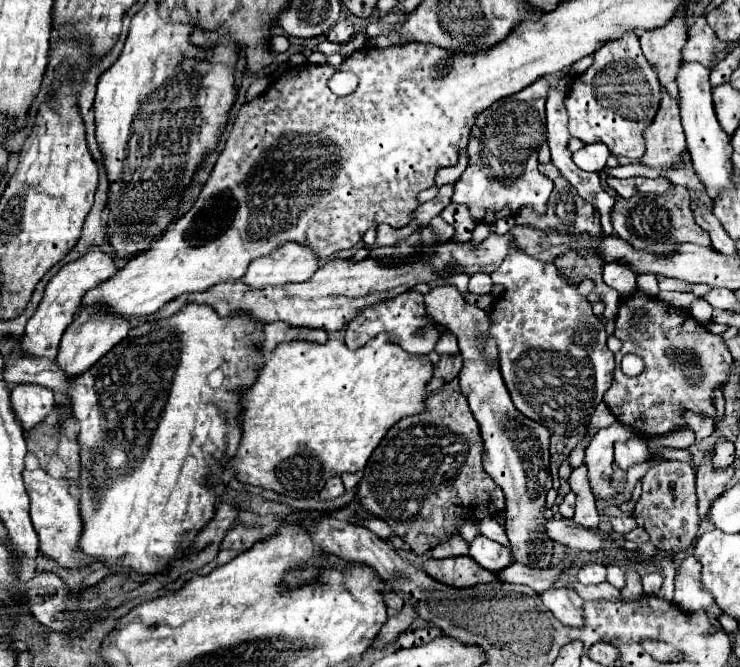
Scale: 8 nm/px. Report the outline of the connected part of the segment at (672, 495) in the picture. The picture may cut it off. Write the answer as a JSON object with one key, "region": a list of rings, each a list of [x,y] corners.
{"region":[[[661,461],[653,465],[641,479],[643,493],[633,509],[635,521],[649,533],[649,541],[661,551],[683,551],[687,549],[699,529],[697,495],[695,495],[695,469],[685,461]]]}

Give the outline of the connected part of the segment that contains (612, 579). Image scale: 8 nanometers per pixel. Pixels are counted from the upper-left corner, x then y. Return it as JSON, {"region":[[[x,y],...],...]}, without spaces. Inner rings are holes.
{"region":[[[609,564],[606,566],[607,571],[607,581],[611,585],[615,585],[617,589],[621,589],[625,585],[625,572],[624,570],[616,564]]]}

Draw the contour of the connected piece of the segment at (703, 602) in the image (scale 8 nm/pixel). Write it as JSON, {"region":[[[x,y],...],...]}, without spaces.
{"region":[[[693,555],[680,563],[675,575],[675,603],[687,611],[709,609],[715,605],[713,595],[703,587],[700,579],[701,564]]]}

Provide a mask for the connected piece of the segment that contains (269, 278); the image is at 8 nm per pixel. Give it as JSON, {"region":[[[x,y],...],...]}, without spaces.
{"region":[[[285,243],[277,251],[255,259],[241,277],[251,289],[269,285],[285,285],[293,281],[307,281],[319,267],[319,257],[311,249],[295,243]]]}

